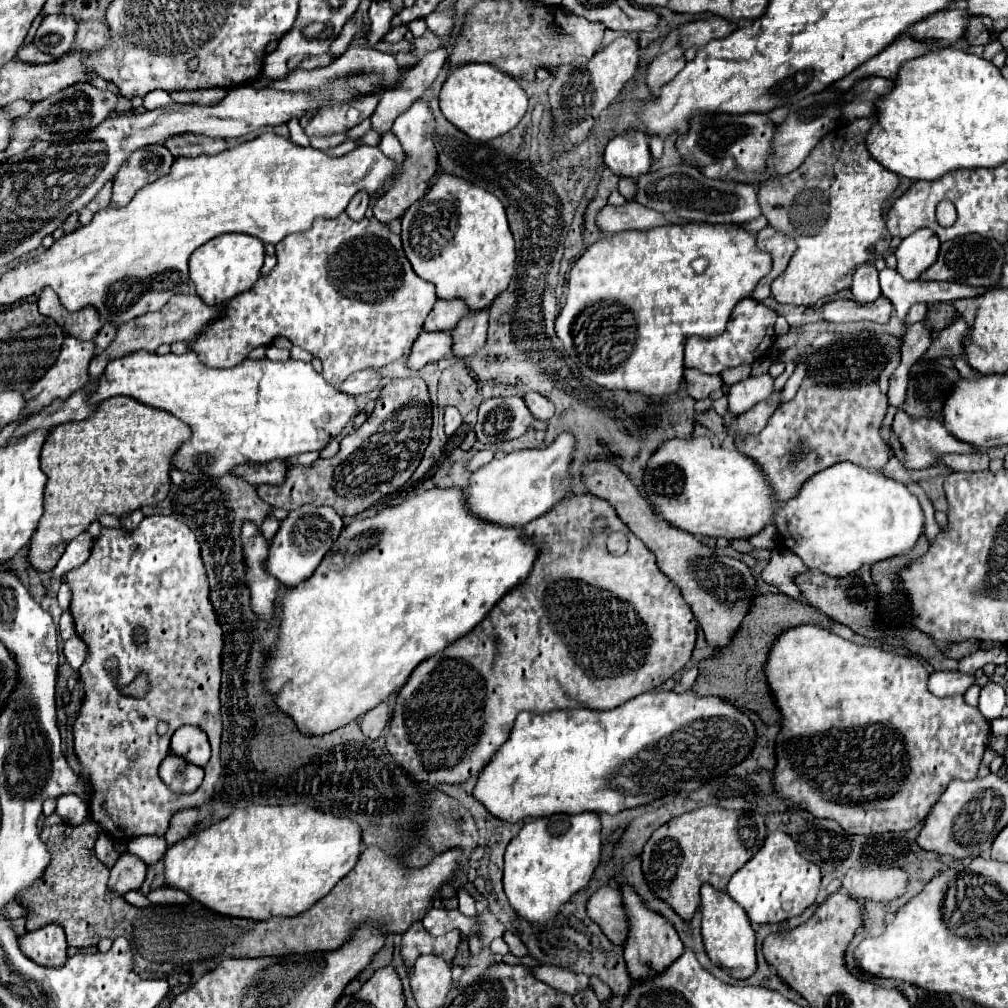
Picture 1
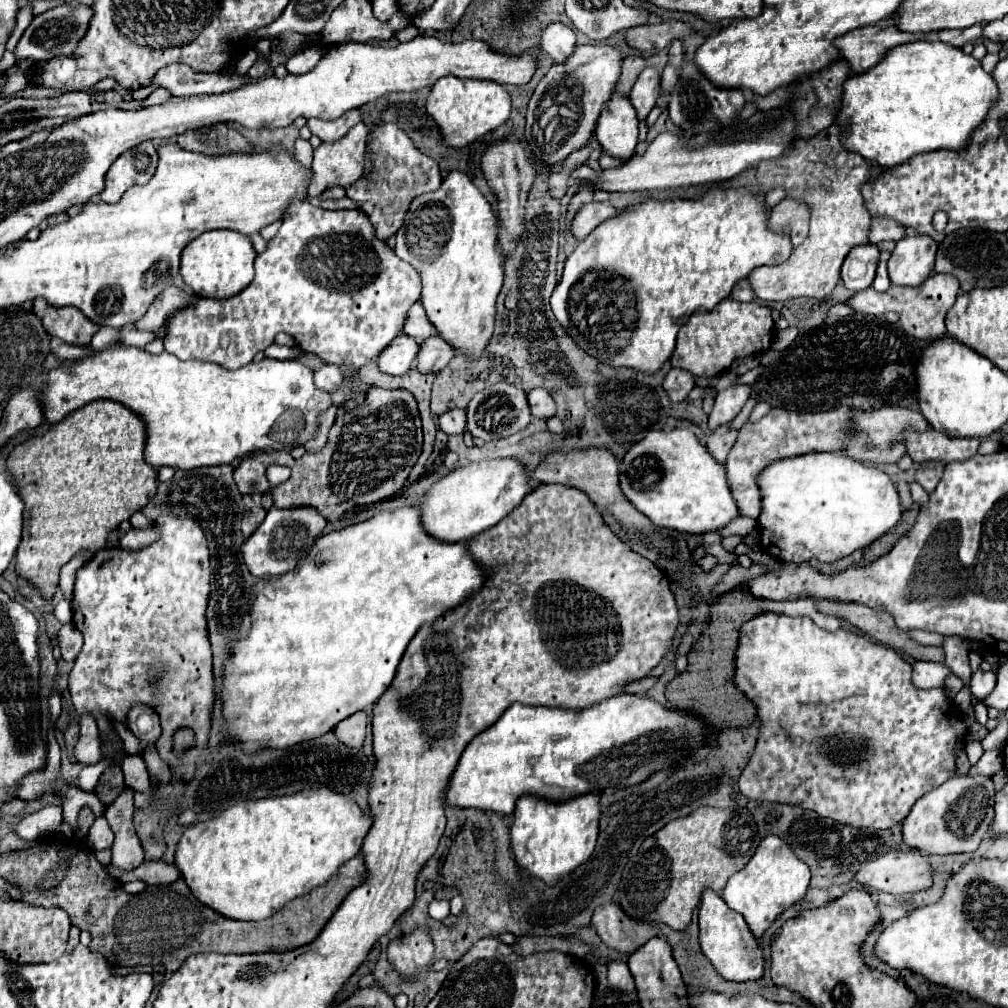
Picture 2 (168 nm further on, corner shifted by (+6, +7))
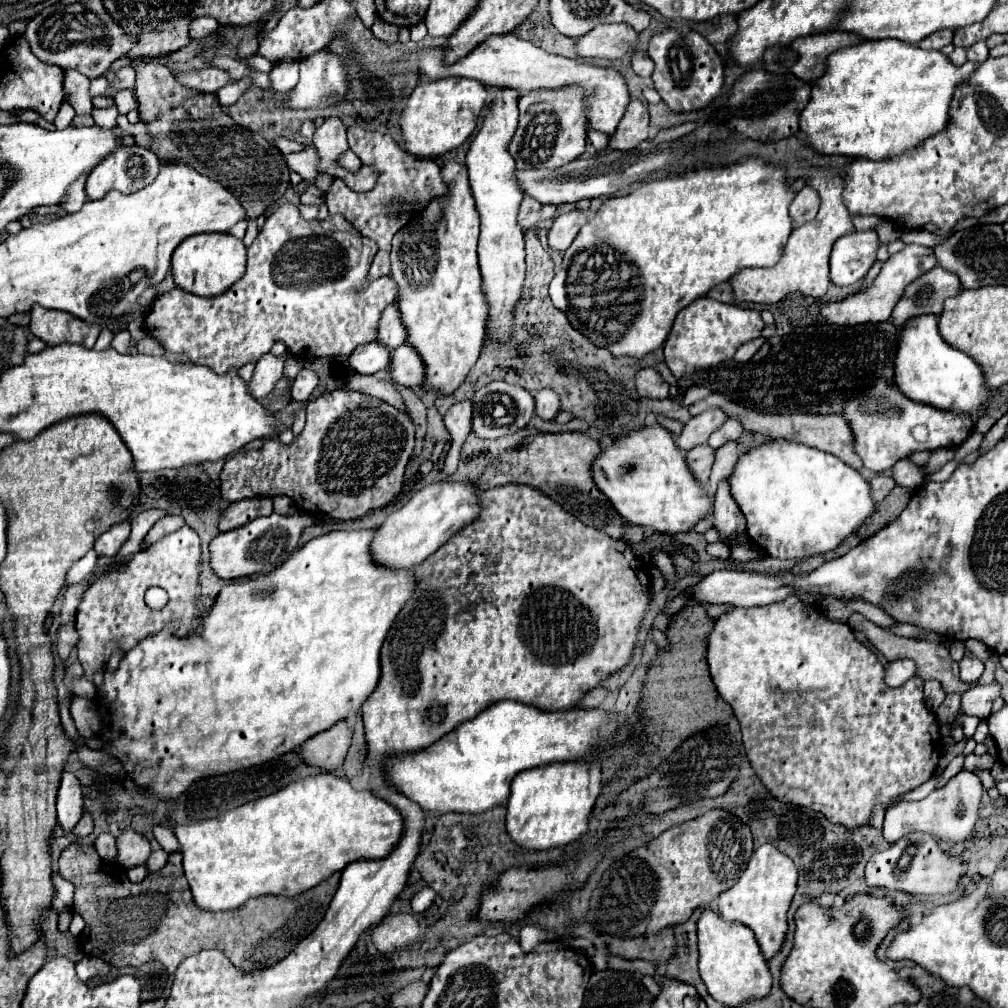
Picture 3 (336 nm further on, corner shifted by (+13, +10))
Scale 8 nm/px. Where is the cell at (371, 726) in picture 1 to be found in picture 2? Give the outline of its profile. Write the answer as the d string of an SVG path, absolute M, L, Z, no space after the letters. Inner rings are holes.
M357 711L355 715L351 715L349 719L343 719L337 727L335 727L335 735L351 747L361 747L365 741L365 729L367 729L367 721L369 721L369 713L367 711Z

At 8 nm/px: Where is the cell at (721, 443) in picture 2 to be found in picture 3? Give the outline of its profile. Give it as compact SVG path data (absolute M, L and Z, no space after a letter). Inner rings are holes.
M708 444L696 446L686 454L686 464L690 468L690 472L696 476L696 480L704 486L708 482L710 470L712 470L712 462L714 462L714 450Z

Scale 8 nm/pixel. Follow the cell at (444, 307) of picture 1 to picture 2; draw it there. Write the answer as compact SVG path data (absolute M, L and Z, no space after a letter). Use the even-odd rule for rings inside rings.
M415 303L411 309L409 309L409 317L405 321L405 327L403 327L403 333L409 335L409 337L415 337L415 339L427 339L435 333L435 327L431 327L431 321L427 321L427 313L423 311L421 307L423 303Z

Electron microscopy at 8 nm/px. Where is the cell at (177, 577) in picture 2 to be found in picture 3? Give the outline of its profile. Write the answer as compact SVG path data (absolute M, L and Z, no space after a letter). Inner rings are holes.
M182 526L180 530L164 536L156 544L152 544L146 550L138 552L128 564L120 564L120 566L112 568L106 576L98 578L86 590L86 594L84 594L84 598L82 598L80 606L78 606L78 614L76 614L76 624L78 624L78 634L80 634L80 642L78 642L76 650L78 650L78 660L84 666L84 676L88 680L92 680L96 668L104 668L106 660L114 654L114 650L130 650L130 648L134 648L136 642L144 640L150 634L160 632L168 622L180 622L180 630L178 630L180 636L192 632L192 626L200 618L200 612L196 608L196 604L198 604L196 592L200 592L200 584L198 584L200 570L202 570L200 538L190 526ZM152 586L164 588L168 592L168 596L170 596L168 606L164 606L162 610L152 610L144 602L144 592L148 588L152 588Z

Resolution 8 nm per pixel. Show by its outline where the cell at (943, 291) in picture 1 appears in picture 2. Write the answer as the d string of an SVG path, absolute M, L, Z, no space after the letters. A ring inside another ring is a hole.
M881 261L879 267L877 267L877 277L873 281L873 289L877 291L887 291L891 287L891 279L889 279L889 273L887 273L887 263Z

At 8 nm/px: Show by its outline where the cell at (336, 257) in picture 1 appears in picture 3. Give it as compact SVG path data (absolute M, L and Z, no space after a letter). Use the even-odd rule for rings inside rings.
M284 204L280 206L270 218L266 218L266 226L264 230L256 236L256 240L252 242L252 246L248 248L248 270L246 274L230 286L230 290L226 290L224 294L220 296L214 296L214 298L202 298L202 296L196 296L196 294L188 294L180 288L174 288L166 294L160 294L148 316L144 318L144 326L146 326L146 332L156 338L168 352L174 352L174 354L184 354L188 356L192 362L198 362L202 366L208 366L212 368L216 374L224 374L224 372L230 372L232 368L242 368L244 364L248 362L258 362L260 356L268 354L270 348L274 346L274 342L284 342L288 352L292 352L294 356L302 358L302 360L308 360L308 358L320 358L320 356L350 356L356 346L360 344L368 344L368 342L374 342L376 340L376 326L378 326L378 320L380 320L380 314L382 310L394 302L396 298L396 282L392 278L378 278L378 280L372 280L372 282L366 282L366 276L368 276L368 270L370 265L378 252L378 244L374 240L368 240L368 264L366 266L360 266L360 252L362 252L362 234L348 222L344 220L342 216L328 216L324 222L316 222L316 220L304 220L298 212L298 208L294 204Z

